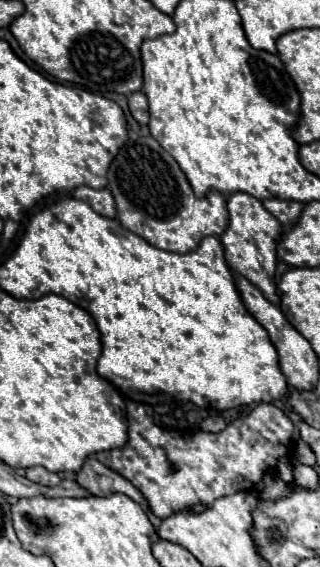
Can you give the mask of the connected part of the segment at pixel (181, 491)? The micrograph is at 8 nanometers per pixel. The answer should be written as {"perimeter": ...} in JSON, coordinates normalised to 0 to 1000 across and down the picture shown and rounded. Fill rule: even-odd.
{"perimeter":[[[397,711],[403,778],[384,792],[303,799],[297,806],[403,845],[447,866],[484,912],[522,915],[534,905],[597,898],[628,905],[659,894],[672,880],[747,866],[797,866],[828,834],[859,834],[872,806],[909,806],[916,795],[916,746],[847,711],[809,711],[778,732],[722,743],[684,764],[616,760],[603,767],[522,760],[478,746],[472,718],[453,711]]]}

